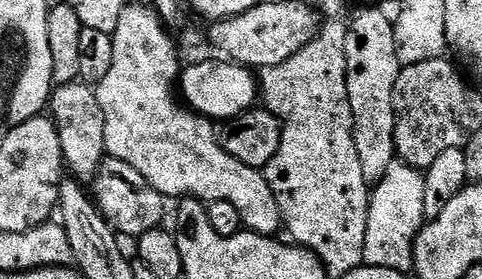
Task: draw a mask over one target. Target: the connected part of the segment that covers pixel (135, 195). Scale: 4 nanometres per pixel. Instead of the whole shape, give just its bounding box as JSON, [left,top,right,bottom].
[92,157,168,240]

